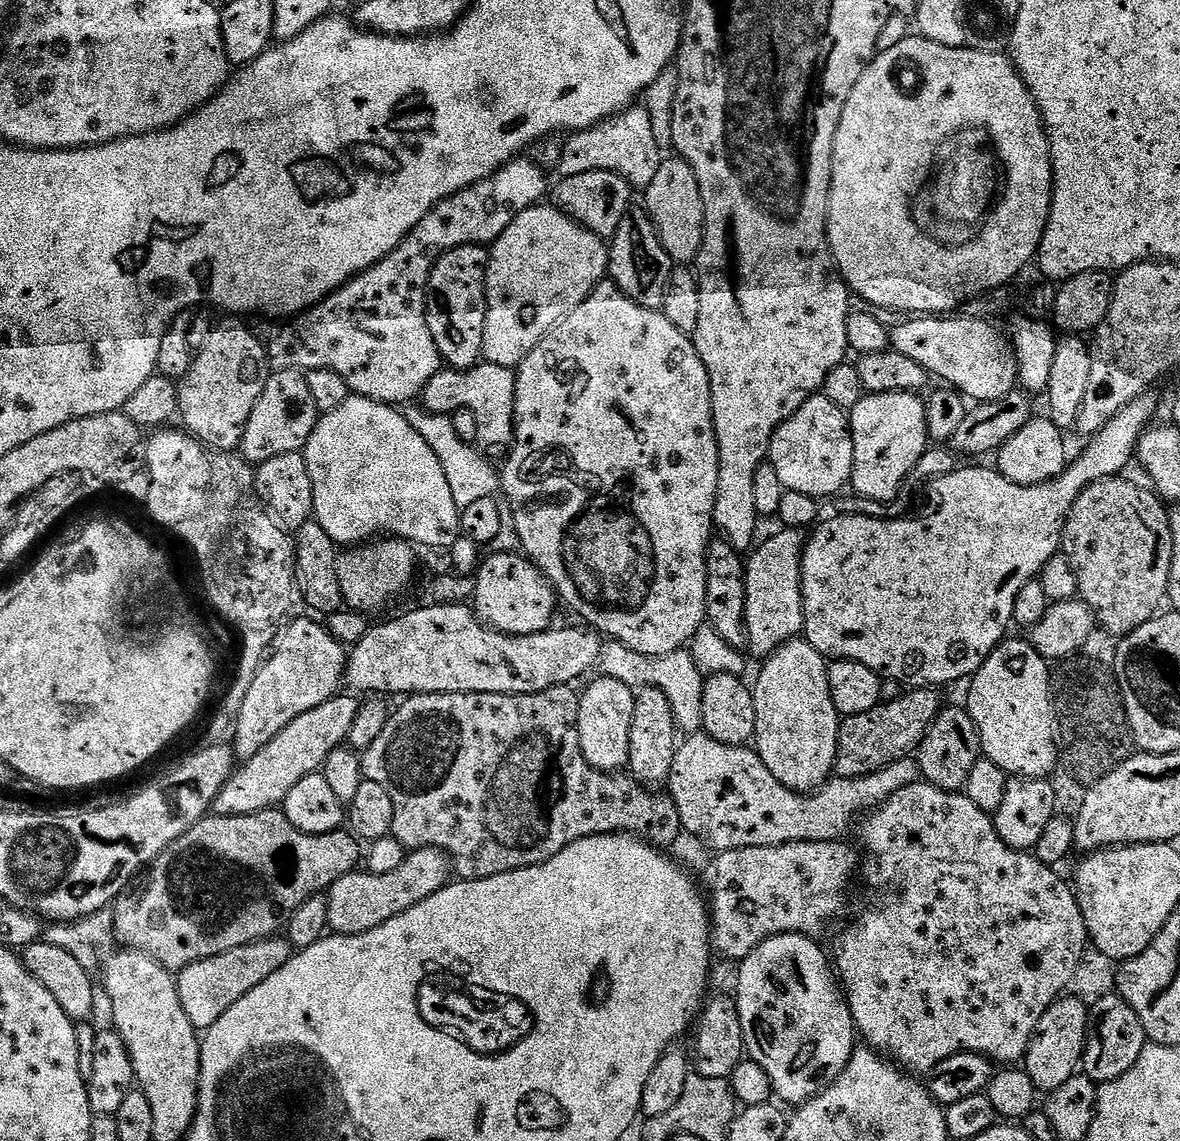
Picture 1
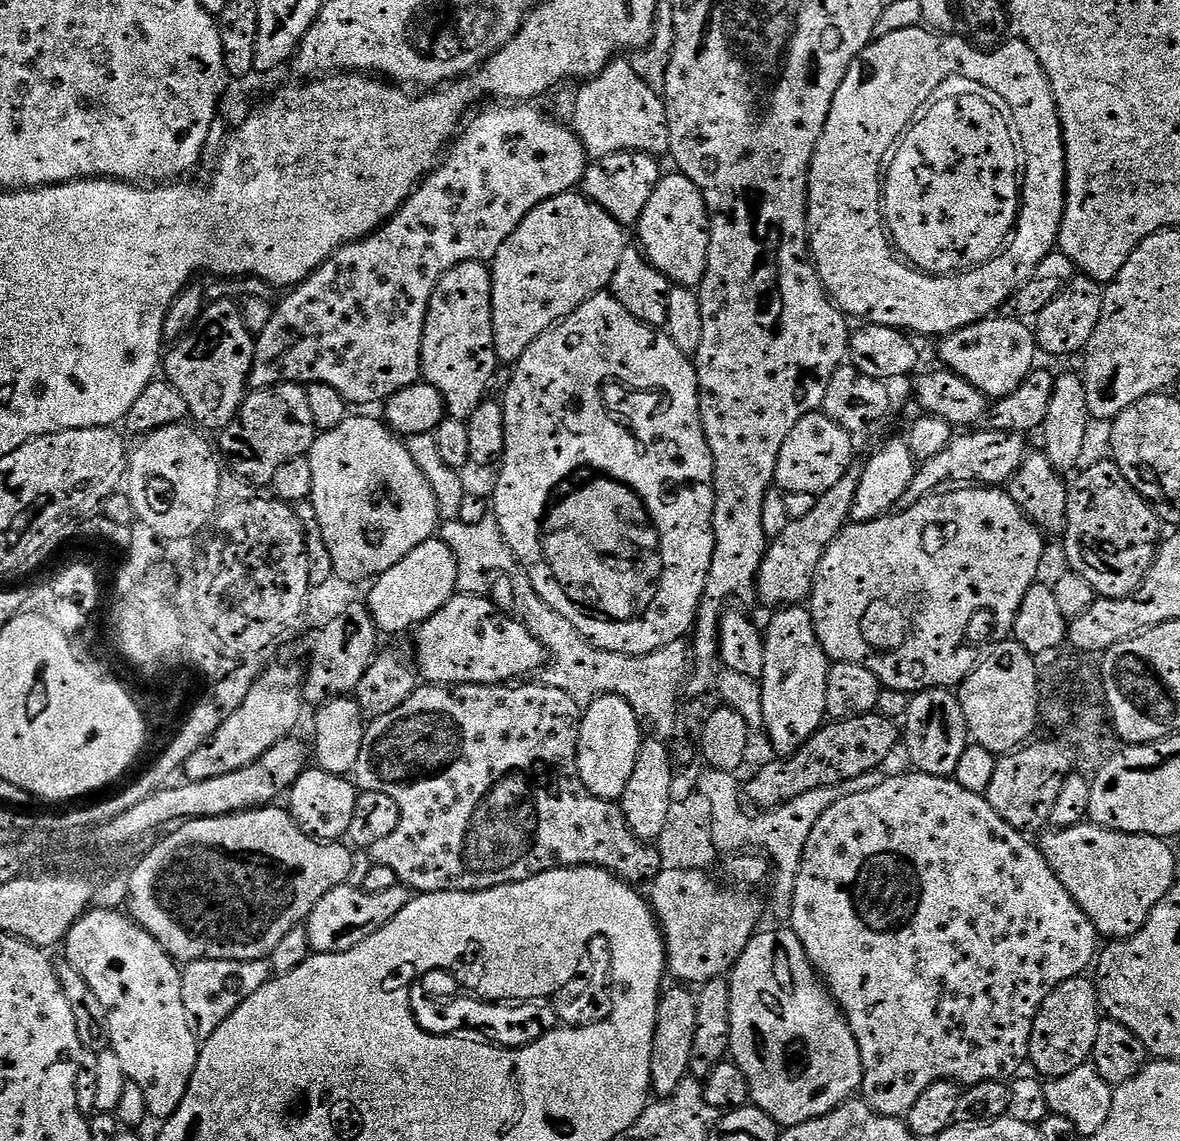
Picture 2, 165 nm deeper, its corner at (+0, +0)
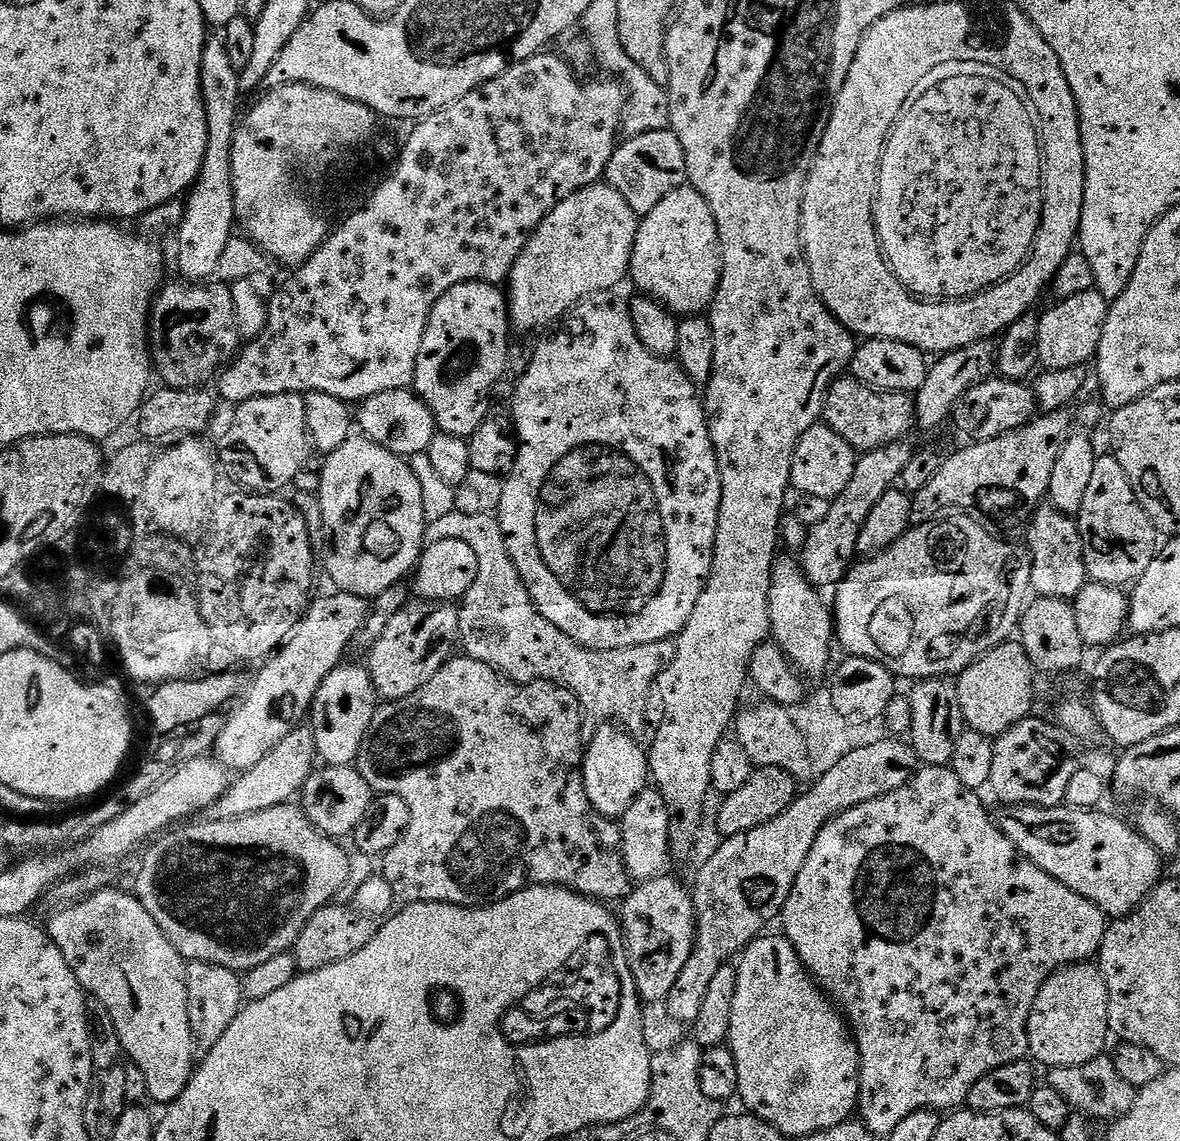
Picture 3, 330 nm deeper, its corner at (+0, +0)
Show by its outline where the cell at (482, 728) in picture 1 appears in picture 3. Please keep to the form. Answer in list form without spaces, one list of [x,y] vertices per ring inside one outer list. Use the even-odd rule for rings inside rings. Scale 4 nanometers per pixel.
[[[465,654],[453,655],[440,667],[438,674],[426,682],[414,694],[401,700],[384,702],[379,705],[370,722],[370,730],[366,734],[360,752],[356,755],[355,769],[360,772],[372,788],[373,793],[389,792],[395,797],[402,798],[406,806],[410,806],[410,826],[406,834],[382,857],[384,869],[382,875],[391,889],[396,888],[395,899],[409,904],[457,904],[463,908],[483,908],[485,904],[496,904],[499,900],[512,896],[524,888],[538,885],[555,884],[570,888],[581,893],[588,899],[621,901],[627,899],[634,887],[633,881],[626,872],[622,852],[622,829],[617,832],[596,832],[596,824],[600,824],[600,815],[588,801],[582,790],[572,792],[572,780],[580,782],[583,778],[584,754],[586,749],[586,723],[581,712],[578,698],[570,689],[547,680],[537,680],[535,683],[516,684],[507,676],[501,675],[495,668],[472,660]]]

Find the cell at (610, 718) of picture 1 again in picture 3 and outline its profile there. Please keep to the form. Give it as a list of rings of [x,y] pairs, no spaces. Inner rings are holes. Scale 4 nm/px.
[[[600,726],[596,737],[589,739],[584,754],[582,791],[600,816],[621,819],[641,791],[647,789],[650,773],[648,754],[627,731],[616,726]]]

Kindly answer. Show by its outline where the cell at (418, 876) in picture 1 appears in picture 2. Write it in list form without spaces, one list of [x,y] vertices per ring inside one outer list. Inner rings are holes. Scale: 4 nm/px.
[[[340,885],[332,888],[314,906],[308,915],[306,927],[312,952],[316,954],[334,954],[345,952],[370,938],[370,934],[380,932],[412,900],[413,893],[404,885],[394,886],[382,893],[372,893],[354,885]]]

